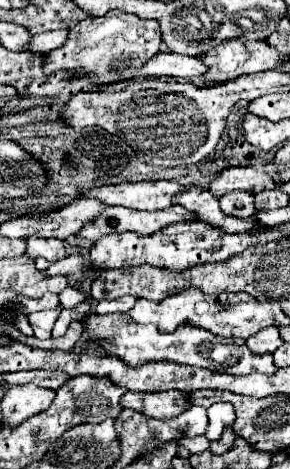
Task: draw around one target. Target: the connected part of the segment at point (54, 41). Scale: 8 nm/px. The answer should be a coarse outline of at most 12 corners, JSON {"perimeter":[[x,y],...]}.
{"perimeter":[[69,31],[35,35],[31,51],[45,53],[61,47]]}

